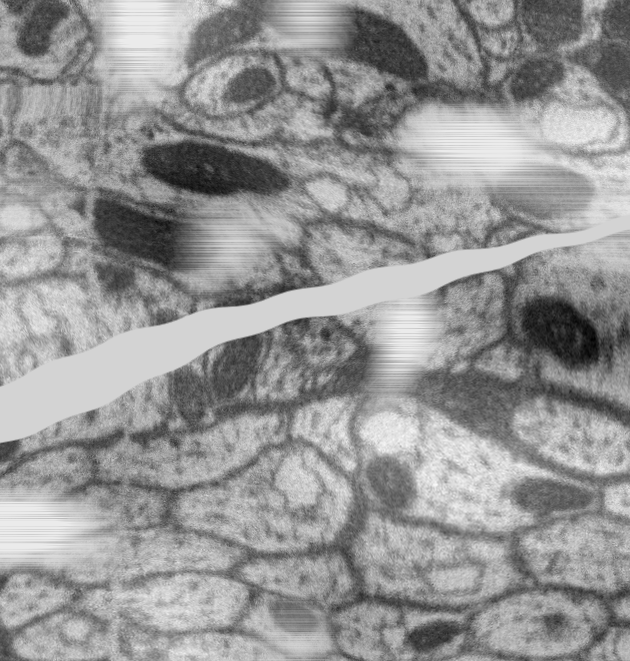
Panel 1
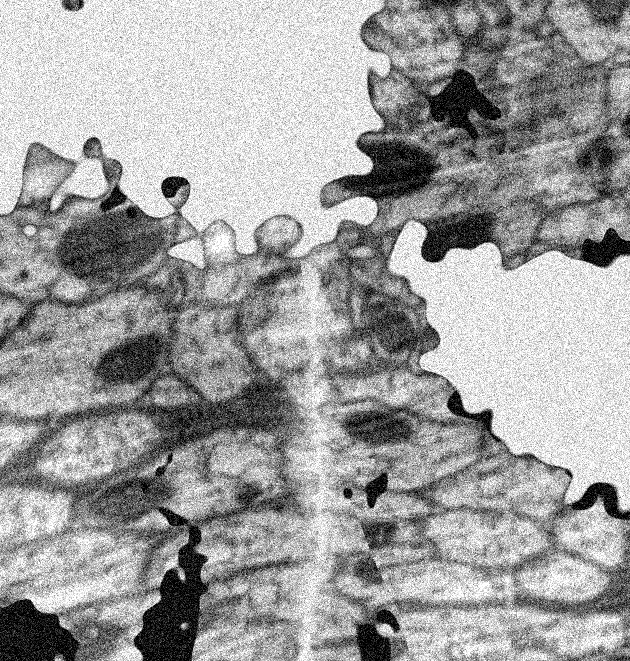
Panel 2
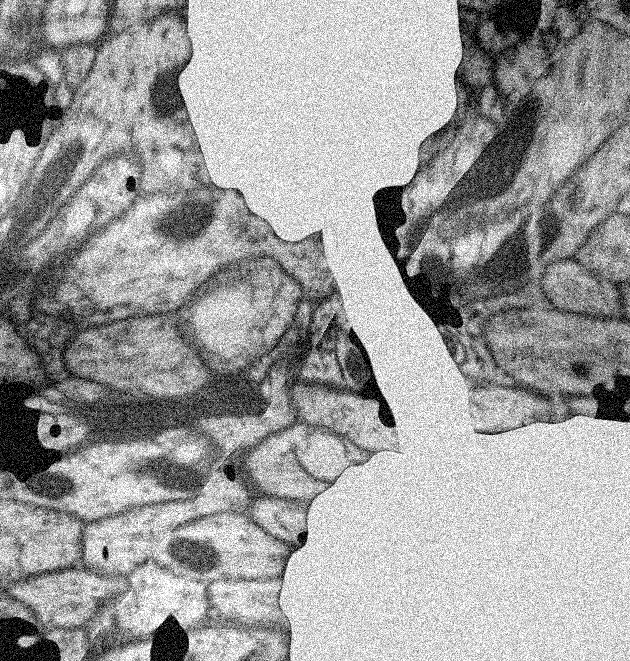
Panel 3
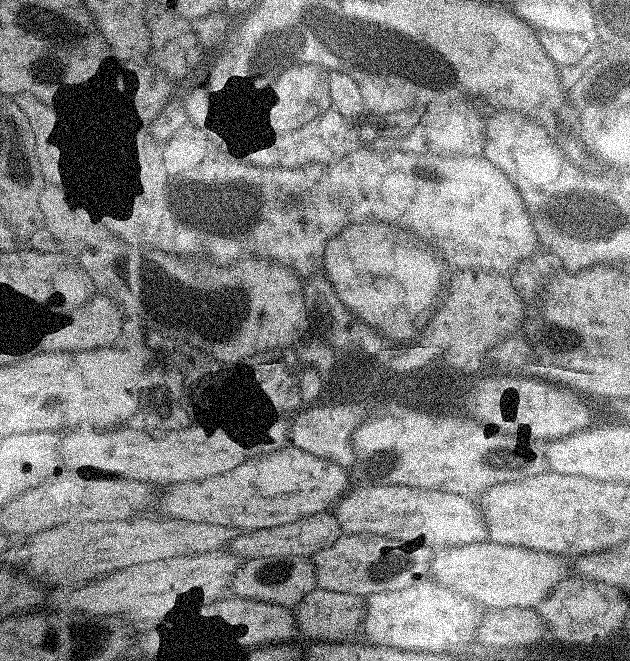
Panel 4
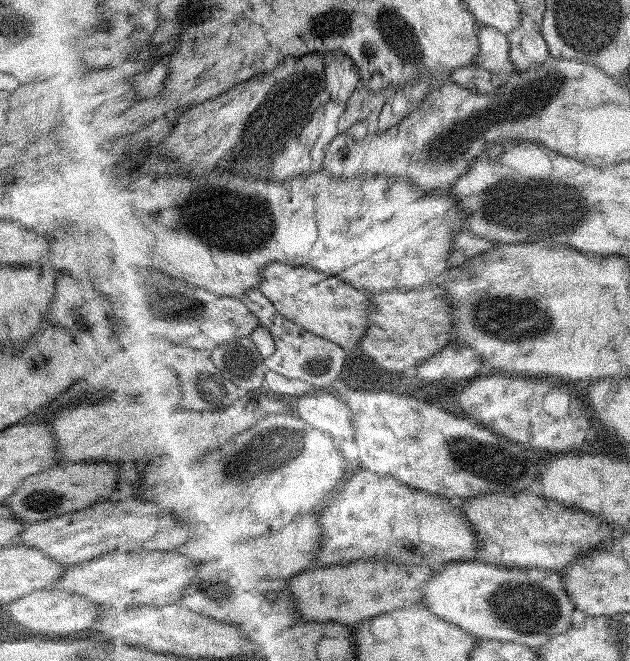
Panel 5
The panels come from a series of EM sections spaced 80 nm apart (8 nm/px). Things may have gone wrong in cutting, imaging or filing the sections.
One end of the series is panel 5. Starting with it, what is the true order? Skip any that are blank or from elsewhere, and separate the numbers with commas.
5, 2, 1, 4, 3

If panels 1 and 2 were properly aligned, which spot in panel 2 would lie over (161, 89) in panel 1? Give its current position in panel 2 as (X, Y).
(431, 85)

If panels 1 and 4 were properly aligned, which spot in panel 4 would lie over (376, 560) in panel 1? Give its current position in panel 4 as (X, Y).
(347, 512)

